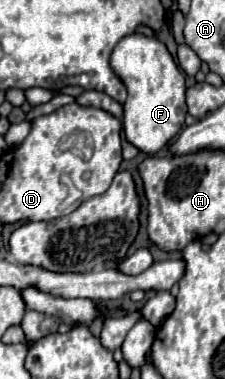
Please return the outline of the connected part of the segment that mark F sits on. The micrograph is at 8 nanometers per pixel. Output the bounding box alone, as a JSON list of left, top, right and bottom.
[109,33,185,153]

